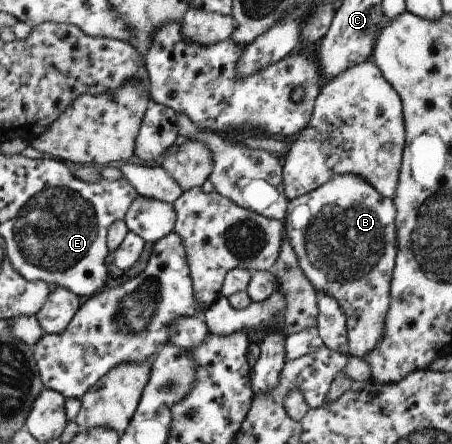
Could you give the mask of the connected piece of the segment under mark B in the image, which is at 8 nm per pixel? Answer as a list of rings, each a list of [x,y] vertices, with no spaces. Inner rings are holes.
[[[335,174],[317,189],[290,200],[284,217],[284,233],[298,259],[302,275],[314,291],[332,295],[345,317],[348,353],[363,358],[382,337],[384,315],[390,301],[390,278],[396,255],[395,208],[390,199],[381,197],[372,185],[355,174]]]

